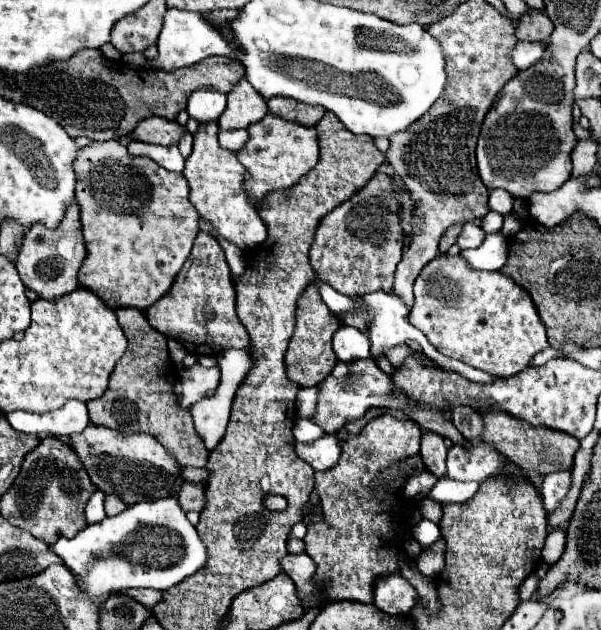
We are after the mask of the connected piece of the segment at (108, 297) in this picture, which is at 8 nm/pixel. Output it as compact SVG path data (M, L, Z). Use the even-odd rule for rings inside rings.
M108 140L108 142L92 142L84 148L78 150L78 156L74 160L74 172L78 176L78 186L76 186L76 200L78 200L78 206L80 206L80 220L82 220L82 230L84 230L84 242L86 242L86 260L78 272L78 280L80 280L80 286L88 288L90 292L94 292L108 308L112 310L118 310L118 308L138 308L138 310L146 310L150 308L154 302L158 302L172 286L176 274L180 272L182 264L186 262L186 258L190 256L190 250L192 250L192 242L198 234L198 224L200 224L200 216L196 212L196 208L190 204L188 200L188 184L186 184L186 178L182 174L176 174L176 172L168 172L164 170L162 166L158 166L154 160L146 158L146 156L132 156L128 152L128 148L124 144L120 144L118 140Z

